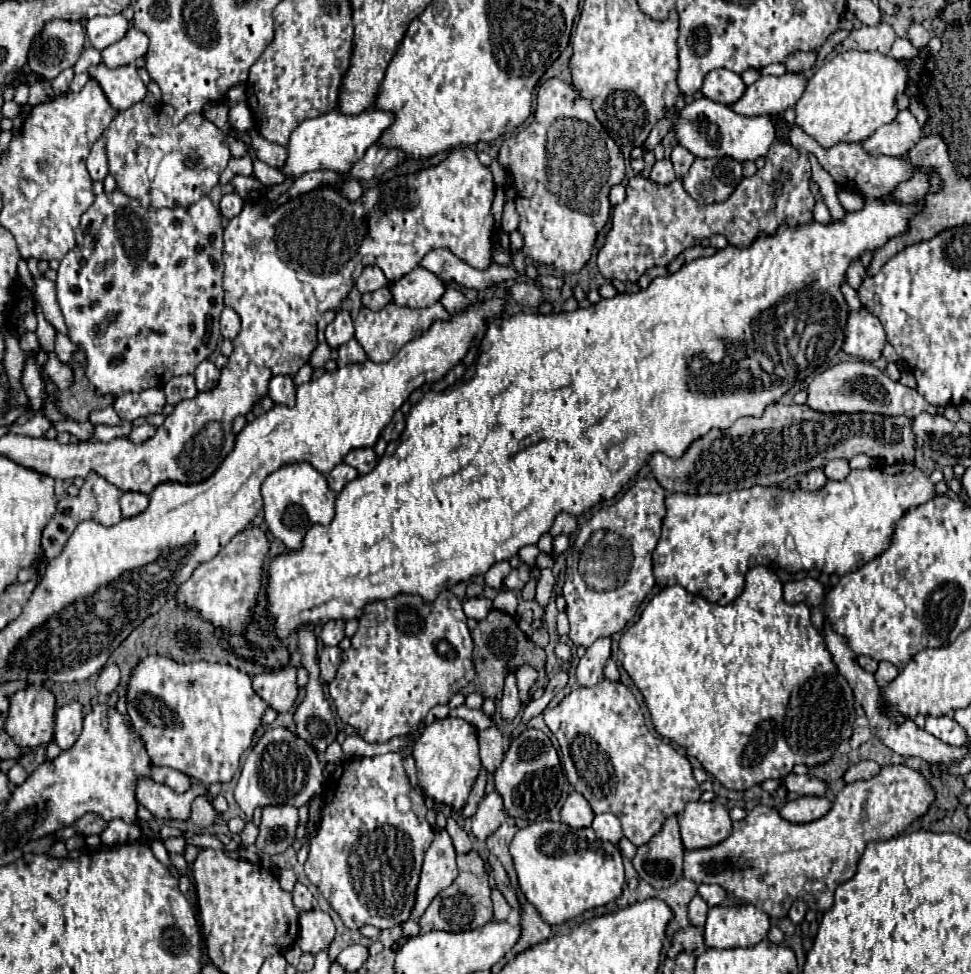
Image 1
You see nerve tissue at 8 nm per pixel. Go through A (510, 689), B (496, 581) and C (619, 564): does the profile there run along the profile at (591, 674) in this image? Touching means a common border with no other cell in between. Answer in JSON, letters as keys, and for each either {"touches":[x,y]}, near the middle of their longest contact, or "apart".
{"A":"apart","B":"apart","C":{"touches":[597,637]}}

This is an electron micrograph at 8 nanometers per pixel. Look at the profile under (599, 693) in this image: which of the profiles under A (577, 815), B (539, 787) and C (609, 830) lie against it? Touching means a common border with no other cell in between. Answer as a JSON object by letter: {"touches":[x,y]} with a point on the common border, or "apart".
{"A":{"touches":[585,800]},"B":{"touches":[562,769]},"C":{"touches":[617,818]}}

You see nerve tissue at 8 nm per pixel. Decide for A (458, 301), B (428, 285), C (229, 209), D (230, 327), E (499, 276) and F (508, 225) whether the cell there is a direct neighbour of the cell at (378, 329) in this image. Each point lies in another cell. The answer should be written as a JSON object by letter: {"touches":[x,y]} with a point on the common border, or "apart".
{"A":{"touches":[445,308]},"B":{"touches":[414,307]},"C":"apart","D":"apart","E":"apart","F":"apart"}

